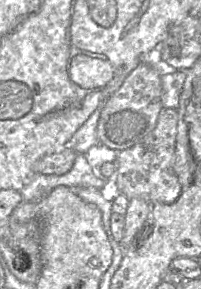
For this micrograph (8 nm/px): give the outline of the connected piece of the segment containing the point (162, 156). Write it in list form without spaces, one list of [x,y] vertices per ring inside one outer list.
[[[163,108],[155,128],[134,146],[119,151],[114,163],[114,178],[120,193],[129,200],[142,198],[150,203],[173,204],[181,194],[181,186],[174,173],[174,156],[178,126],[178,111]]]

